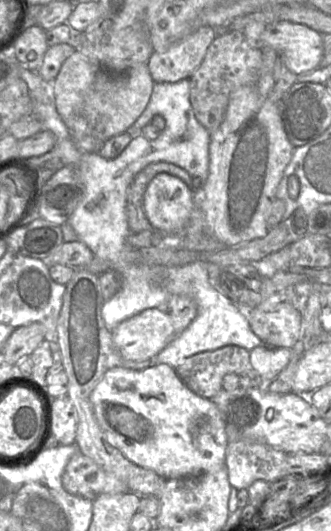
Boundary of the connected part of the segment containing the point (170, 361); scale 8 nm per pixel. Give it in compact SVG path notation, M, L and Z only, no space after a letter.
M18 63L17 71L18 71L18 77L23 79L25 81L25 83L27 83L28 88L29 88L29 95L30 95L30 97L32 99L32 103L33 103L33 112L31 114L34 114L41 121L42 125L43 125L43 129L49 130L55 135L56 144L55 144L54 148L52 149L52 151L55 151L56 155L61 159L61 161L63 162L64 165L73 166L78 171L79 176L80 176L80 179L81 179L81 182L83 185L83 195L82 195L81 200L79 201L76 208L74 209L74 211L72 212L72 214L70 215L70 217L68 218L67 221L69 222L69 224L74 229L74 231L77 235L77 239L89 247L89 249L94 254L95 258L98 259L99 261L108 262L111 266L111 269L114 271L117 271L122 277L122 286L121 286L120 290L112 298L104 301L104 304L102 307L102 319L103 319L104 324L107 327L107 329L112 331L122 321L142 312L143 310L149 309L149 308L160 308L160 309L165 310L165 305L171 296L173 296L173 295L185 295L185 296L192 298L195 301L195 303L197 305L197 316L182 333L175 336L175 338L154 358L155 363L153 363L152 365L167 364L167 365L169 365L175 369L184 359L186 359L187 357L190 357L194 354L197 354L199 352L216 350L216 349L219 349L219 348L227 346L227 345L237 345L237 346L243 347L243 348L247 349L248 351L250 351L253 348L262 345L263 342L253 332L253 330L251 329L250 324L249 324L248 320L245 318L245 316L242 315L238 311L238 309L235 307L233 302L227 296L225 296L216 287L214 287L212 285L212 283L210 282L209 274L208 274L205 263L203 263L202 261L196 261L194 263L186 264L183 266L163 266L163 265L155 265L155 264L145 264L140 260L139 249L131 248L126 244L126 238L127 238L128 234L130 233L130 229L128 227L127 216L126 216L126 204L128 201L129 189L130 189L130 186L131 186L134 178L147 165L149 165L151 163L156 163L156 162L169 162L169 163L172 163L172 164L175 164L175 165L181 167L182 169L187 171L189 173L189 175L192 177L192 179L193 179L193 190L196 190L196 188L201 189L204 185L206 178L207 178L208 168L209 168L210 133L196 119L196 117L194 115L194 112L193 112L193 109L192 109L192 106L190 103L190 82L189 82L189 79L183 79L183 80L180 80L180 81L175 82L175 83L154 83L154 87L153 87L153 90L151 93L150 100L149 100L145 110L142 112L141 116L144 116L146 118L152 118L154 115L161 115L165 120L164 129L160 132L159 136L154 140L145 138L144 136L141 136L140 134L134 135L132 137L130 143L128 144L128 146L124 149L124 151L120 155L118 155L114 159L105 159L105 158L101 157L96 152L81 151L77 148L75 142L72 140L72 138L70 136L70 133L69 133L66 125L64 124L64 122L62 121L61 117L59 116L59 114L56 110L53 82L47 82L44 79L42 79L41 76L38 74L38 71L30 71L28 69L25 69L24 67L19 67L19 63Z

